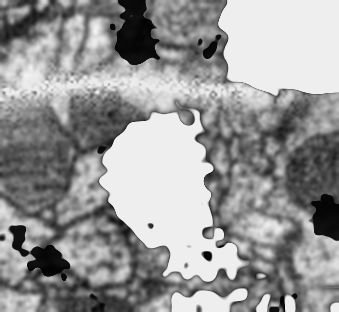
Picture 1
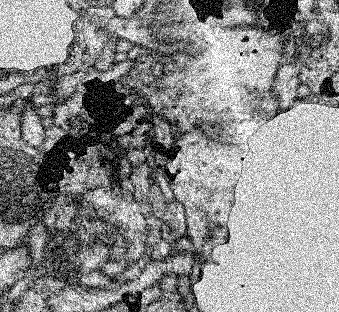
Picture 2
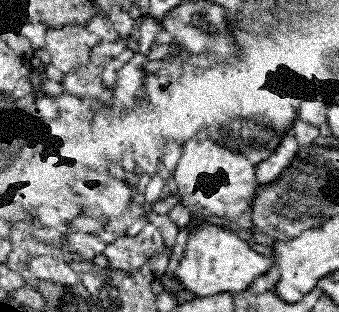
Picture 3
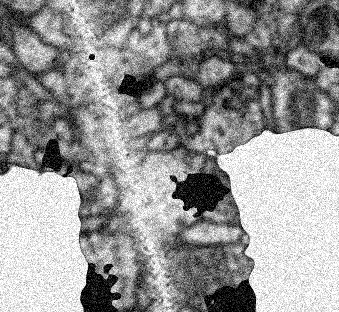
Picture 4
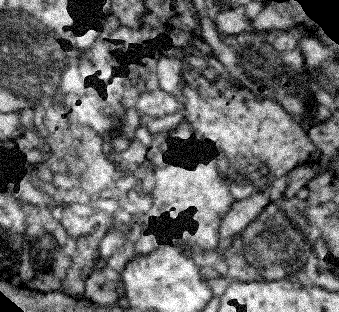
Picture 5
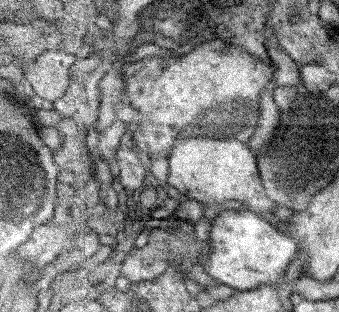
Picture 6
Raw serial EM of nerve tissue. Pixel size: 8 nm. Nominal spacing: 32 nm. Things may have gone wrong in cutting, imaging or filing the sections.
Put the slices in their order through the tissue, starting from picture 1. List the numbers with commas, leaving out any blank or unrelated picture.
1, 6, 3, 4, 5, 2

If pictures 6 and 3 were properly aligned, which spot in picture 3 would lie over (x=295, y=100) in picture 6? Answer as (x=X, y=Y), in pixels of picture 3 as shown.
(x=317, y=137)

